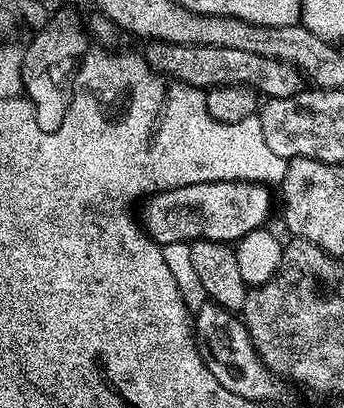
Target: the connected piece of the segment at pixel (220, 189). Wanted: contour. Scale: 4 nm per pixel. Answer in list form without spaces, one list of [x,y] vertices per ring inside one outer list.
[[[248,180],[199,181],[177,189],[163,189],[143,202],[142,221],[162,247],[202,239],[236,243],[267,222],[264,220],[272,213],[271,191],[267,184]]]

